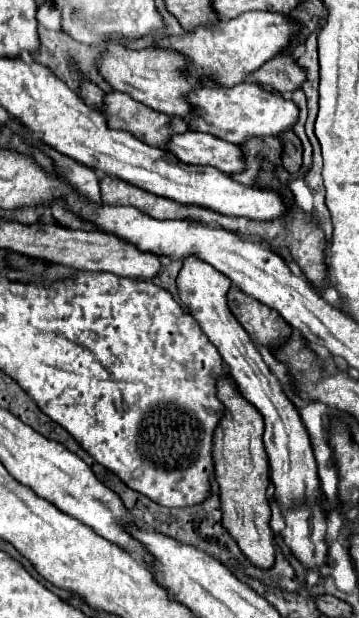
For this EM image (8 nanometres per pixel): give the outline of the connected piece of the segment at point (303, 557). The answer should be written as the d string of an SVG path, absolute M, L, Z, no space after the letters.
M187 258L183 262L183 270L179 272L177 286L183 304L191 310L191 316L199 322L201 330L219 350L223 362L227 364L229 376L235 380L241 396L247 402L251 402L265 420L263 442L269 456L269 466L271 466L269 478L275 486L275 500L279 502L287 522L287 528L281 532L285 544L307 568L321 568L327 562L327 544L325 544L327 516L321 504L323 496L319 490L317 462L313 456L309 434L299 418L297 408L285 396L279 380L263 362L249 334L239 326L235 316L229 312L227 306L227 292L231 286L229 278L225 278L223 274L213 270L213 266L207 266L197 258Z

